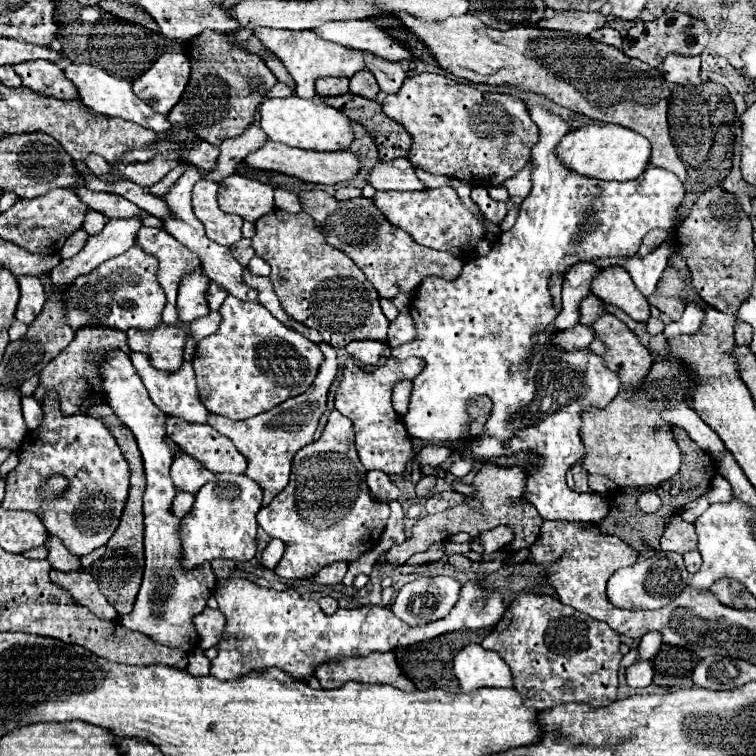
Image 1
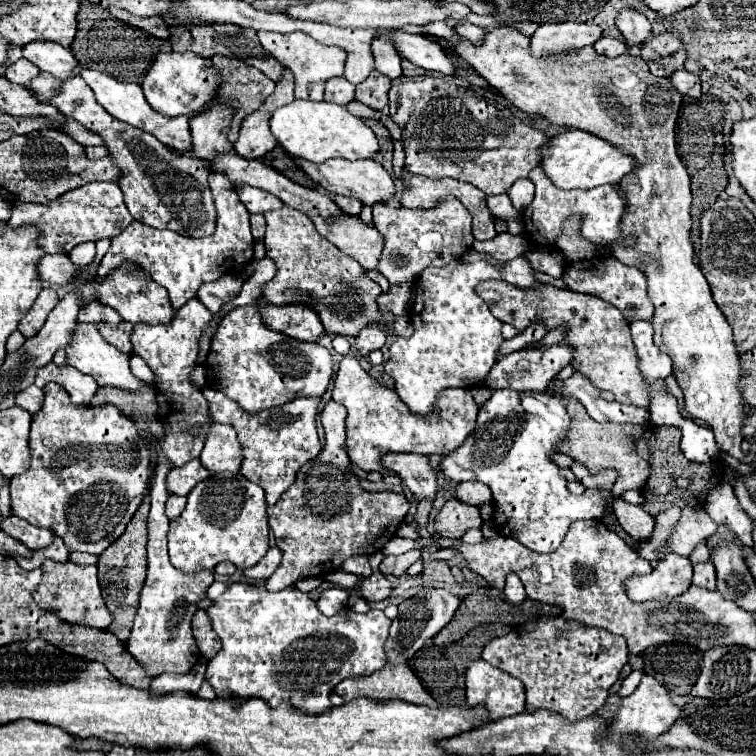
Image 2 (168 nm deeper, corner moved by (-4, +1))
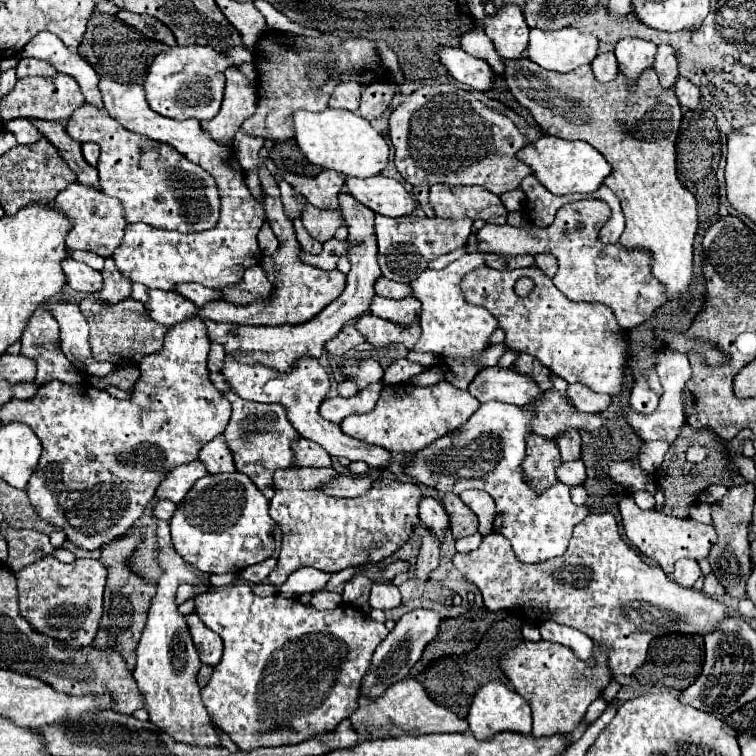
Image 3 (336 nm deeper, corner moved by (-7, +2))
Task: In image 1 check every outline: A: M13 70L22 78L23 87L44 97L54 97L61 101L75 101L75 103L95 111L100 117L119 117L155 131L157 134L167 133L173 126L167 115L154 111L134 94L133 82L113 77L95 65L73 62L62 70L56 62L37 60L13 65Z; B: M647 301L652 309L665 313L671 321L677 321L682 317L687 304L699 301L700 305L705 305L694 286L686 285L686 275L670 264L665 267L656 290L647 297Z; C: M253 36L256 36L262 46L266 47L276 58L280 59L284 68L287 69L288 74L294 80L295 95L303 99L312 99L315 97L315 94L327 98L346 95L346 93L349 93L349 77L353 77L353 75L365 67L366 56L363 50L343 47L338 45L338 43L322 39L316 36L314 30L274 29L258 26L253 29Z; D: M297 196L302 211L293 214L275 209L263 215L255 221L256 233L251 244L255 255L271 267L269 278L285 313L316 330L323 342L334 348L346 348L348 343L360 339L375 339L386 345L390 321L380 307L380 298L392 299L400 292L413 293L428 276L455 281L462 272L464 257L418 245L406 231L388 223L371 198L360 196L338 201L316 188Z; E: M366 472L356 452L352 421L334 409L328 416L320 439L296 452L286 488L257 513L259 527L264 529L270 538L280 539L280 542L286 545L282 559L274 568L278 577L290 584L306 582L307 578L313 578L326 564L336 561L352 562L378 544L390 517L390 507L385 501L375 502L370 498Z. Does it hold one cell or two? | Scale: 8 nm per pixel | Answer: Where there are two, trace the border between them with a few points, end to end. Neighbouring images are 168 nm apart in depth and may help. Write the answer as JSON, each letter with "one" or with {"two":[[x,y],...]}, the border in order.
{"A":{"two":[[64,70],[65,76],[76,87],[79,99],[83,105]]},"B":"one","C":{"two":[[348,78],[346,76],[321,77],[314,83],[315,93]]},"D":{"two":[[302,210],[311,217],[325,240],[341,250],[357,266],[380,297]]},"E":"one"}

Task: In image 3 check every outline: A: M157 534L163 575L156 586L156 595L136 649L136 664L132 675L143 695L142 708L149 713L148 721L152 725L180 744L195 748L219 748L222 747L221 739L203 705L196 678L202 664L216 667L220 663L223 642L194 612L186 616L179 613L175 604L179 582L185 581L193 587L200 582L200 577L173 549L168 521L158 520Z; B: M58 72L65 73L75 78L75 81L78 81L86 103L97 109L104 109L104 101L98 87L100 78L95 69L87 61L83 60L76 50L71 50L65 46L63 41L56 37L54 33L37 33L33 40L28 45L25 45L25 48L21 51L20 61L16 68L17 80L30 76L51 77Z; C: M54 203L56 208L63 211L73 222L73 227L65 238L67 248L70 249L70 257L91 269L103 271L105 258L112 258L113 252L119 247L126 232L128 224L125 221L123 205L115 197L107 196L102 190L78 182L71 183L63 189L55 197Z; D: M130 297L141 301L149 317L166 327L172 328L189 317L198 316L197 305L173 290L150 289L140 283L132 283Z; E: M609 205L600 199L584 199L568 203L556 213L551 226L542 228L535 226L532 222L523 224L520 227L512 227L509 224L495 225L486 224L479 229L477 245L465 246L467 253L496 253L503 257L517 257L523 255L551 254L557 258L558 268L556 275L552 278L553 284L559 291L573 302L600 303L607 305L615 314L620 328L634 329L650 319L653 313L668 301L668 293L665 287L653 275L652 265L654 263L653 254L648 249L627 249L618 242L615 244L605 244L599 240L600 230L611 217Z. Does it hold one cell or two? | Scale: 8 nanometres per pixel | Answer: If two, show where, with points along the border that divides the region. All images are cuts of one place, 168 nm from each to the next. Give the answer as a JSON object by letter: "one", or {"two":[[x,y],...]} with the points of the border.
{"A":{"two":[[185,616],[184,619],[192,645],[198,654],[201,664]]},"B":{"two":[[20,58],[26,56],[47,60],[58,71]]},"C":{"two":[[70,251],[80,249],[96,252],[104,258]]},"D":"one","E":"one"}

